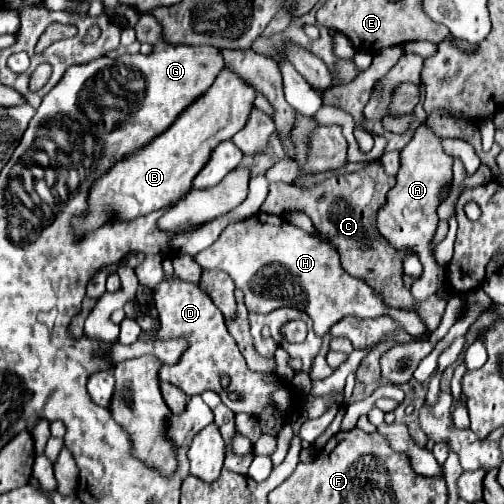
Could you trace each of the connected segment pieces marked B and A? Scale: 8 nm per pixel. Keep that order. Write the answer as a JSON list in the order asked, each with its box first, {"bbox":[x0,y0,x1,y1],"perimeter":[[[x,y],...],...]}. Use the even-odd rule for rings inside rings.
[{"bbox":[73,69,255,235],"perimeter":[[[223,69],[211,89],[189,105],[163,135],[153,139],[129,159],[117,161],[117,165],[95,183],[89,195],[89,213],[73,219],[73,227],[85,235],[87,231],[101,227],[101,223],[111,217],[135,219],[177,203],[191,189],[191,181],[205,167],[213,149],[245,127],[253,101],[255,89],[239,75],[233,75],[233,71]]]},{"bbox":[377,123,453,301],"perimeter":[[[425,123],[417,127],[413,139],[407,143],[407,147],[401,151],[401,169],[397,173],[397,185],[389,191],[387,203],[381,207],[377,213],[377,227],[379,233],[397,249],[409,249],[413,251],[421,265],[423,265],[423,275],[417,279],[411,287],[411,293],[423,301],[431,295],[437,293],[437,289],[445,281],[445,269],[437,265],[431,253],[431,241],[435,237],[435,229],[439,223],[437,217],[437,207],[439,207],[439,191],[443,189],[445,183],[453,179],[451,173],[453,167],[453,157],[443,151],[441,139],[427,127]]]}]

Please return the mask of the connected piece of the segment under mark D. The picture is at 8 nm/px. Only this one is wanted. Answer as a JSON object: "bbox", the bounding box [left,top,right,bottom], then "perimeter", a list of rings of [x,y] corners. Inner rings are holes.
{"bbox":[155,281,283,417],"perimeter":[[[163,281],[155,287],[155,305],[161,317],[161,339],[169,337],[185,337],[189,341],[189,349],[183,353],[183,357],[171,365],[171,367],[161,367],[159,377],[161,381],[169,381],[175,387],[183,389],[189,397],[191,395],[201,395],[201,391],[215,391],[219,393],[221,401],[231,409],[231,411],[243,411],[251,417],[259,417],[261,411],[267,405],[273,405],[271,401],[271,391],[283,385],[283,379],[277,379],[273,385],[265,383],[265,373],[253,373],[249,371],[245,357],[241,355],[235,339],[229,335],[225,327],[225,319],[221,311],[213,305],[209,295],[201,291],[193,283],[185,281]],[[227,373],[231,377],[231,383],[227,387],[221,385],[219,375]],[[231,393],[241,393],[241,401],[233,401]]]}

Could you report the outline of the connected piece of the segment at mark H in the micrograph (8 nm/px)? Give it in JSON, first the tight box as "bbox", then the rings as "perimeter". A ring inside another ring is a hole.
{"bbox":[195,213,427,337],"perimeter":[[[257,213],[239,223],[231,223],[219,235],[219,239],[205,251],[201,251],[195,261],[203,269],[221,269],[233,281],[235,287],[243,291],[243,303],[249,313],[271,313],[279,307],[295,307],[305,311],[313,321],[313,331],[317,337],[329,333],[329,329],[347,315],[355,317],[379,317],[389,315],[401,323],[409,335],[425,335],[427,325],[413,309],[393,309],[383,301],[373,287],[363,279],[351,277],[341,269],[337,249],[331,243],[313,239],[313,235],[303,229],[285,223],[279,215]]]}

